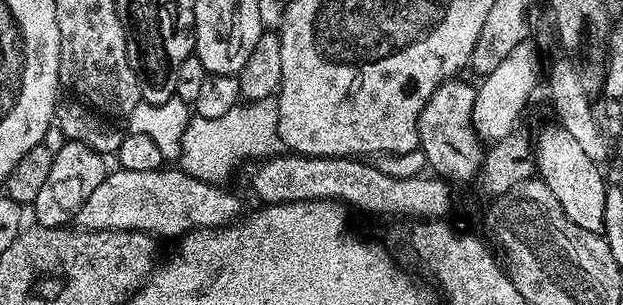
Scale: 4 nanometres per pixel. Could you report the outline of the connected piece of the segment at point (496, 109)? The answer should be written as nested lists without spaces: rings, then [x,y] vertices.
[[[525,42],[514,46],[514,50],[510,50],[510,54],[506,54],[506,58],[502,58],[502,62],[498,62],[498,66],[494,66],[494,70],[490,70],[490,74],[479,81],[474,98],[472,125],[485,145],[502,142],[502,138],[517,131],[516,119],[523,114],[539,80],[541,83],[540,56],[531,42]]]

